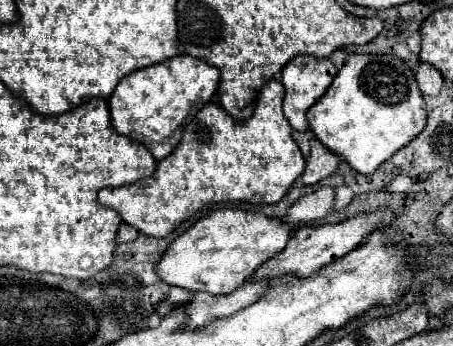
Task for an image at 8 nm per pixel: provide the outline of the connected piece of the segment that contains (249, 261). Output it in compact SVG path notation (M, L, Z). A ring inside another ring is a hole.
M219 208L179 234L157 260L155 272L163 282L169 282L169 286L179 286L191 292L201 290L215 296L229 294L249 278L261 262L269 260L277 250L283 250L289 234L289 226L263 214Z

